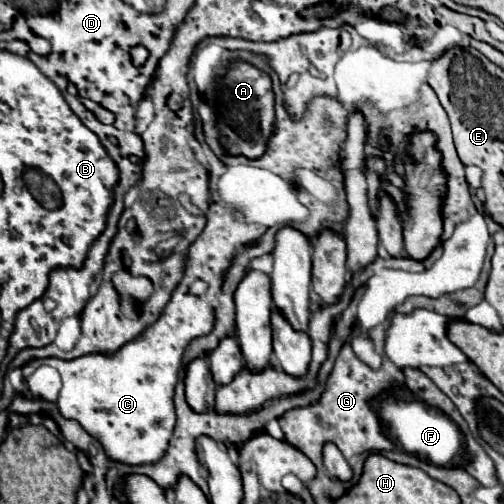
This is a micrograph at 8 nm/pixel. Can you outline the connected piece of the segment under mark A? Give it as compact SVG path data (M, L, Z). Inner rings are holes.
M232 61L228 65L226 75L216 81L212 107L218 107L218 133L220 145L226 155L230 157L246 157L246 159L260 159L266 153L268 141L274 133L274 91L268 73L260 71L252 63L246 61ZM254 113L260 115L260 125L256 125Z

